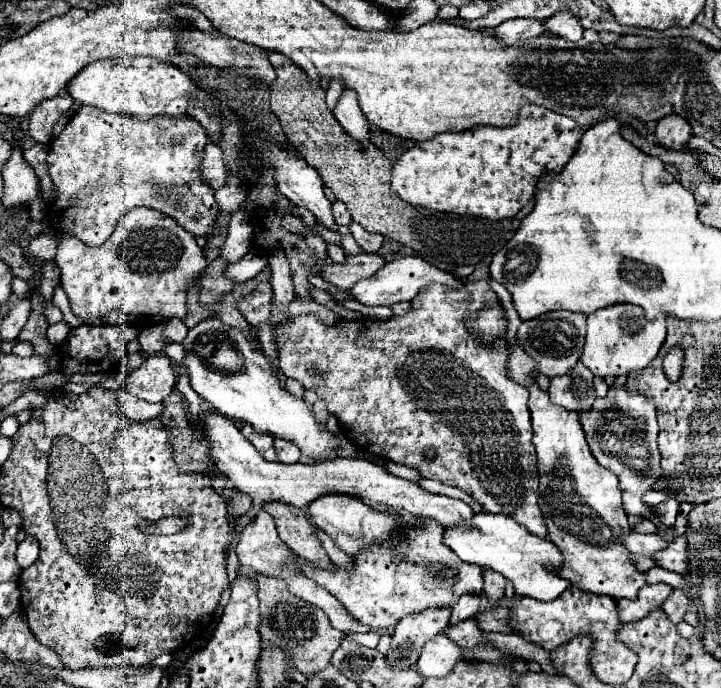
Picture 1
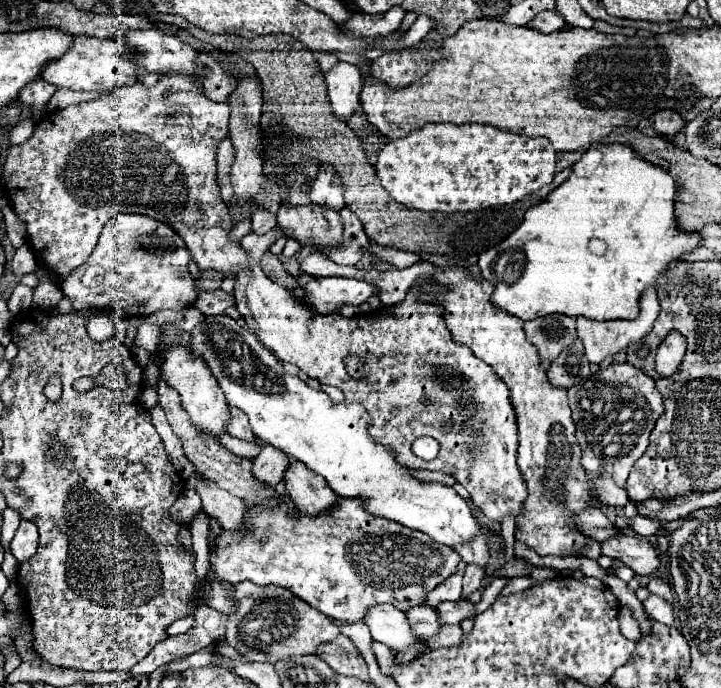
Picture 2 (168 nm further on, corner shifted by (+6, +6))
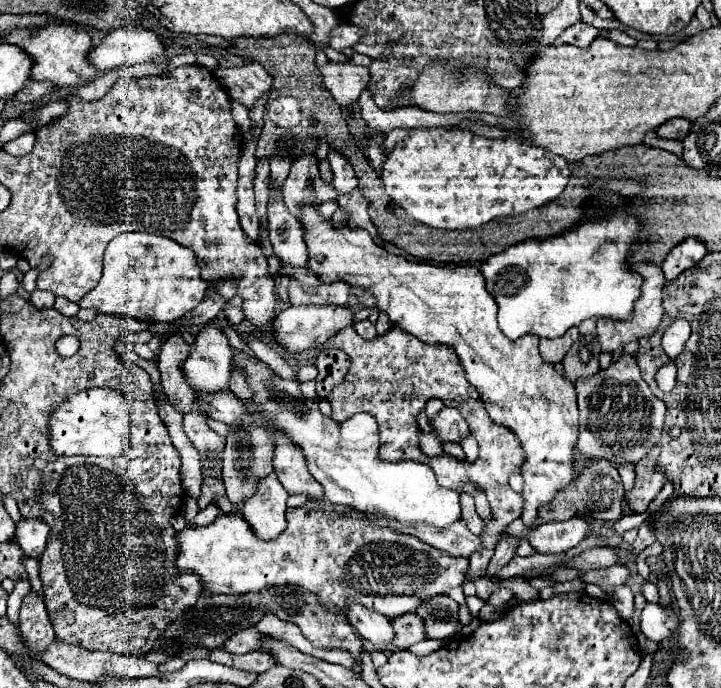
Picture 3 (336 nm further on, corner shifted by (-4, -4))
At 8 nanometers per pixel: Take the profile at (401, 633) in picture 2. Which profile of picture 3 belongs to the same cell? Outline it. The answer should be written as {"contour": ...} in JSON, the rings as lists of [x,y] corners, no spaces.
{"contour":[[[348,602],[348,622],[356,628],[356,634],[374,648],[390,648],[394,642],[392,620],[384,614],[376,614],[374,610]]]}

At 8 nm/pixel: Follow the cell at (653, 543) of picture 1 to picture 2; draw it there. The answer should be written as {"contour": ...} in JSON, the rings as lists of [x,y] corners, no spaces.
{"contour":[[[586,508],[584,512],[576,514],[574,516],[574,528],[584,534],[584,536],[590,536],[598,542],[602,542],[604,538],[610,538],[610,536],[616,536],[620,534],[612,524],[610,520],[606,518],[606,514],[600,510],[600,508]]]}

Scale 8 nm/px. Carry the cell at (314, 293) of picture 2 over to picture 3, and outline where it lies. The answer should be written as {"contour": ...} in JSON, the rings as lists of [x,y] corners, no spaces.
{"contour":[[[308,304],[308,306],[290,306],[288,310],[282,310],[276,316],[276,322],[272,324],[276,340],[286,346],[290,352],[302,352],[302,350],[312,350],[324,344],[328,338],[332,338],[338,330],[352,326],[354,312],[352,308],[344,306],[332,306],[332,304]]]}

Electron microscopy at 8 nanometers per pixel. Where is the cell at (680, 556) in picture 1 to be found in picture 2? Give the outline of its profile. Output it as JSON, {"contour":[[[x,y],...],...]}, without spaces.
{"contour":[[[614,536],[600,544],[602,556],[620,560],[636,574],[652,574],[658,570],[660,558],[656,554],[656,548],[646,540],[638,540],[636,536]]]}

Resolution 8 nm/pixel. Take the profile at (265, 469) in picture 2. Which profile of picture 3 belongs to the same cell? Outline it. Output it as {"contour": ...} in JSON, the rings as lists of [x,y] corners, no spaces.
{"contour":[[[272,472],[268,478],[264,478],[264,482],[260,482],[260,490],[256,490],[256,494],[244,502],[240,512],[256,536],[270,540],[286,528],[286,500],[288,492],[280,486],[280,480]]]}

